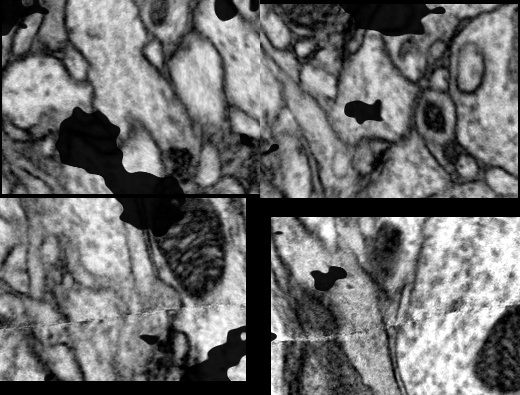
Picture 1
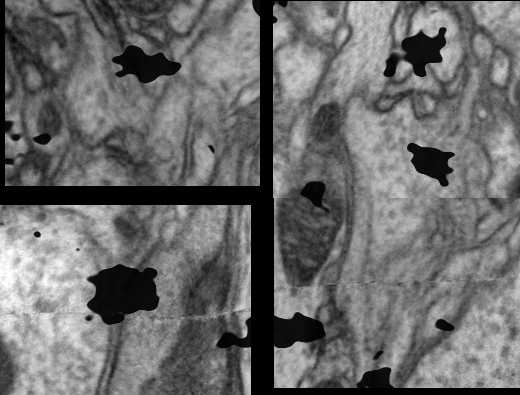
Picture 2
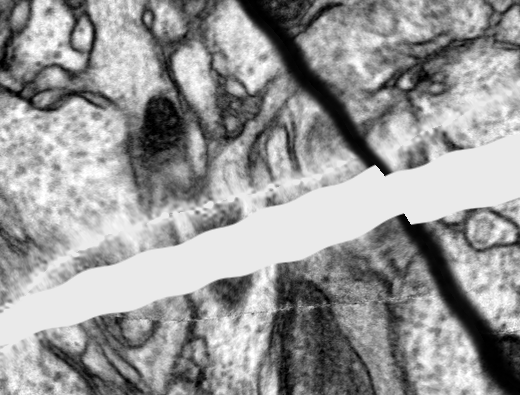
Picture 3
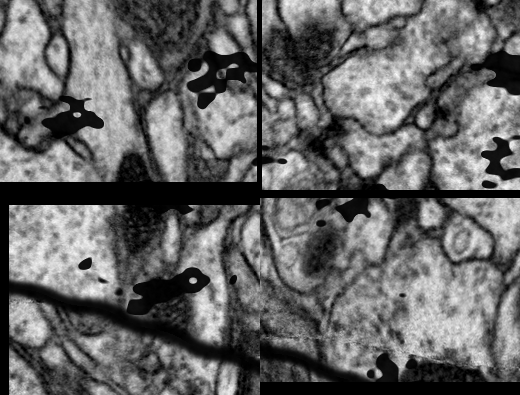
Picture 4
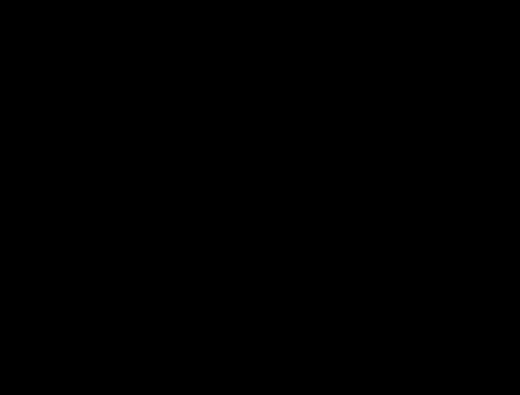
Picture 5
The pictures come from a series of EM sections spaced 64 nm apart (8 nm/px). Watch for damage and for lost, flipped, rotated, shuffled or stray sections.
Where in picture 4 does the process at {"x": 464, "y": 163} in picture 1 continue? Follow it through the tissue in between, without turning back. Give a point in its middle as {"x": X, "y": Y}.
{"x": 432, "y": 215}

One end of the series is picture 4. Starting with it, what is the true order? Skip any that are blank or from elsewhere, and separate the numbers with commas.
4, 3, 2, 1

